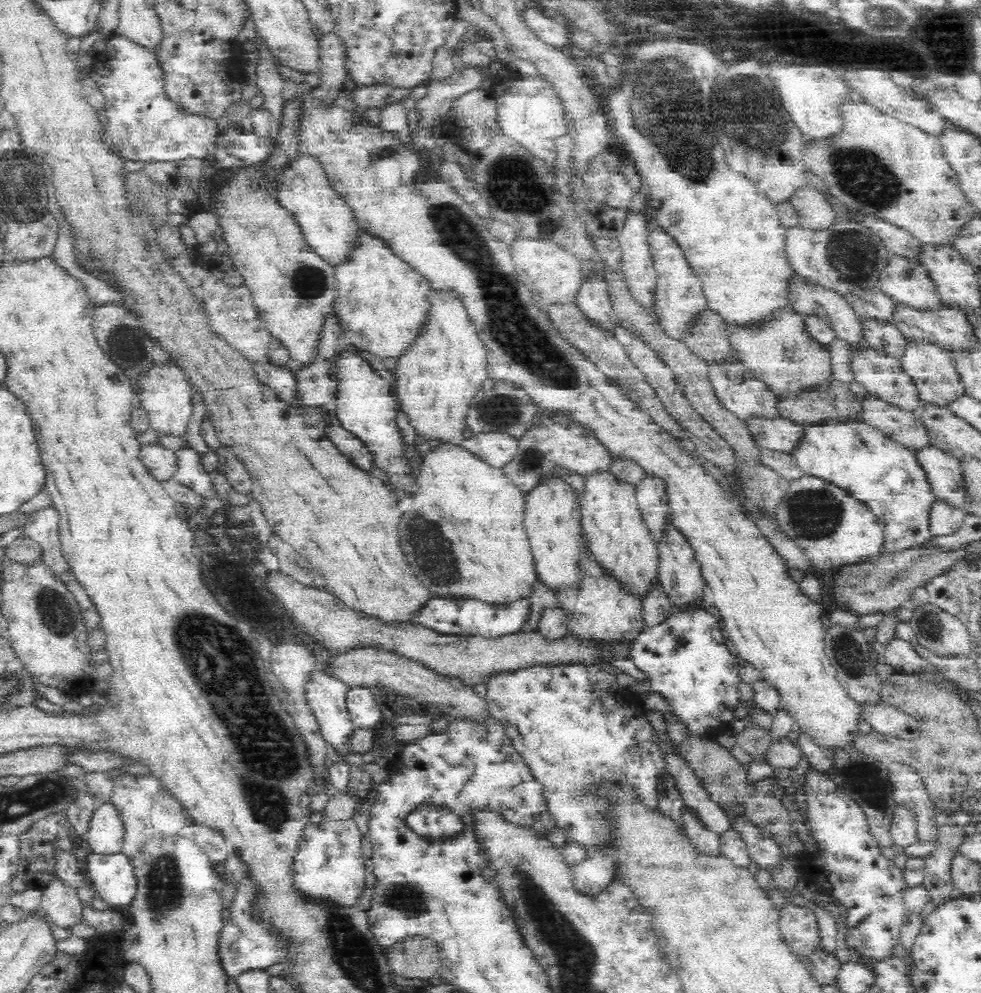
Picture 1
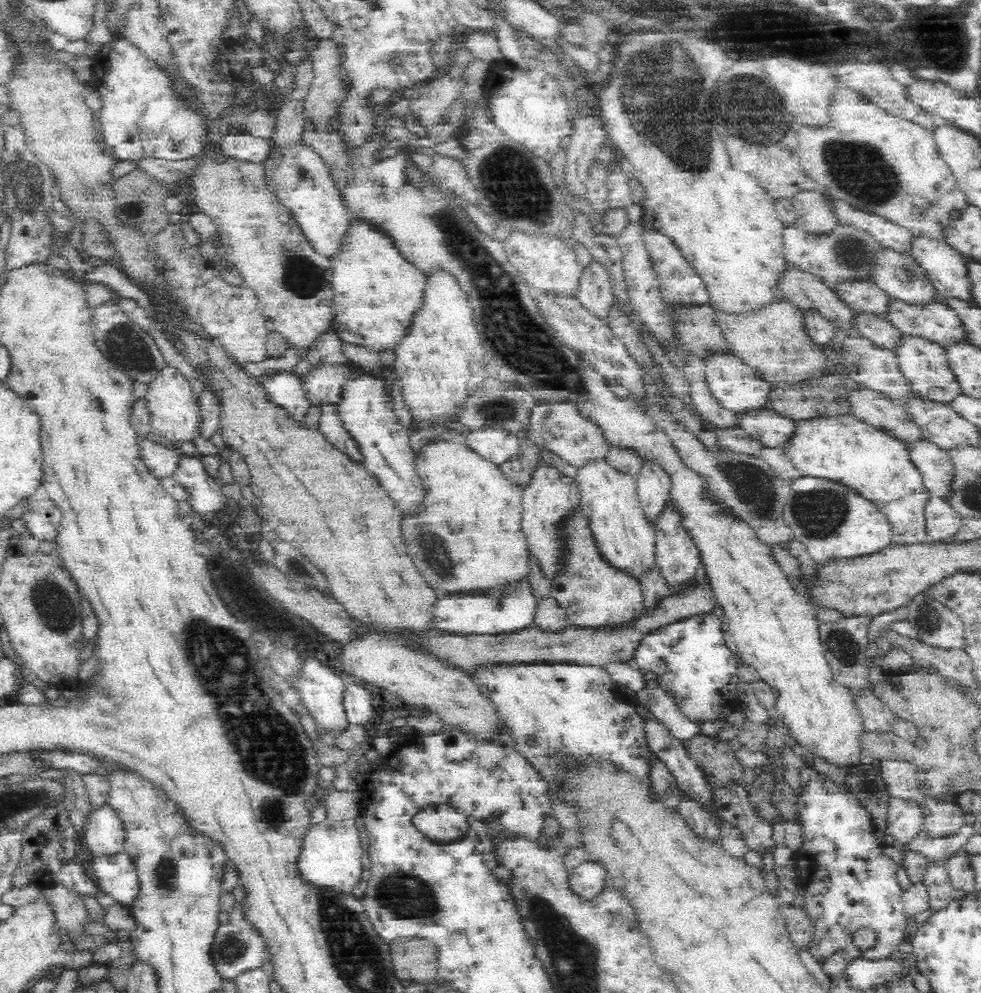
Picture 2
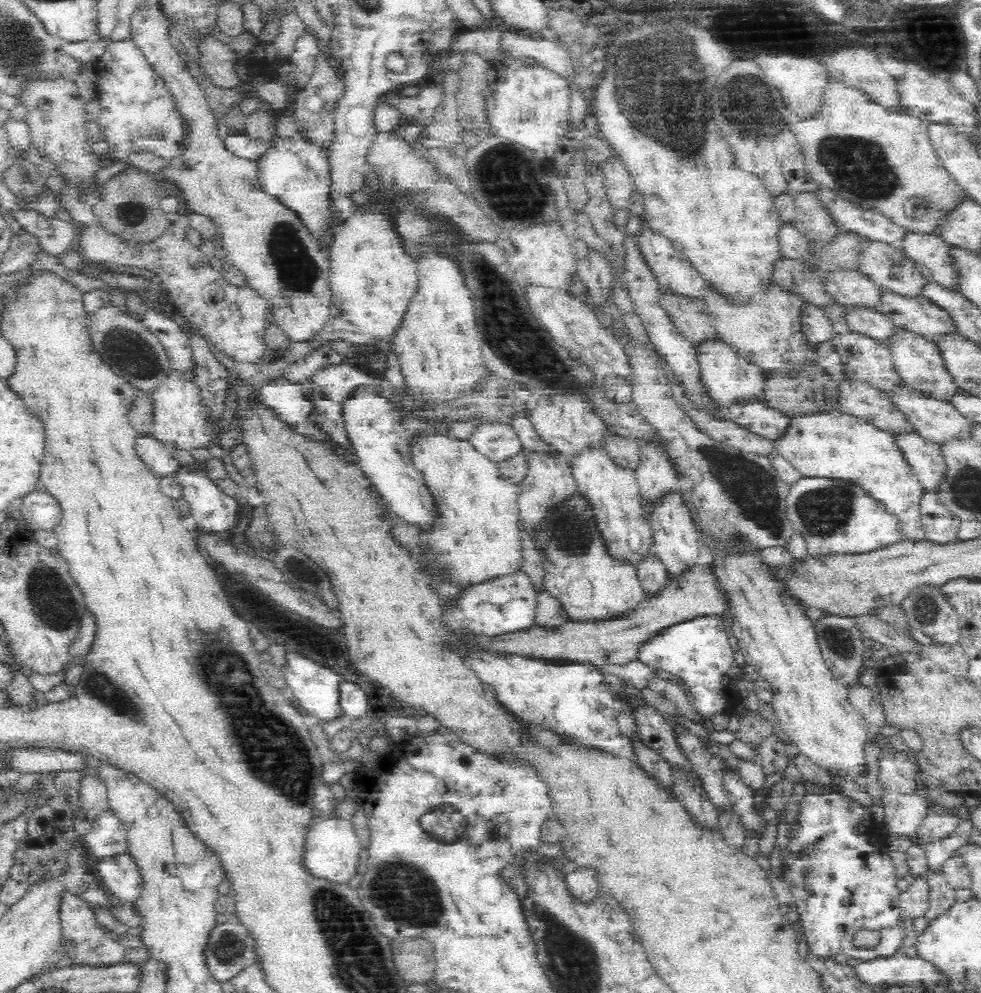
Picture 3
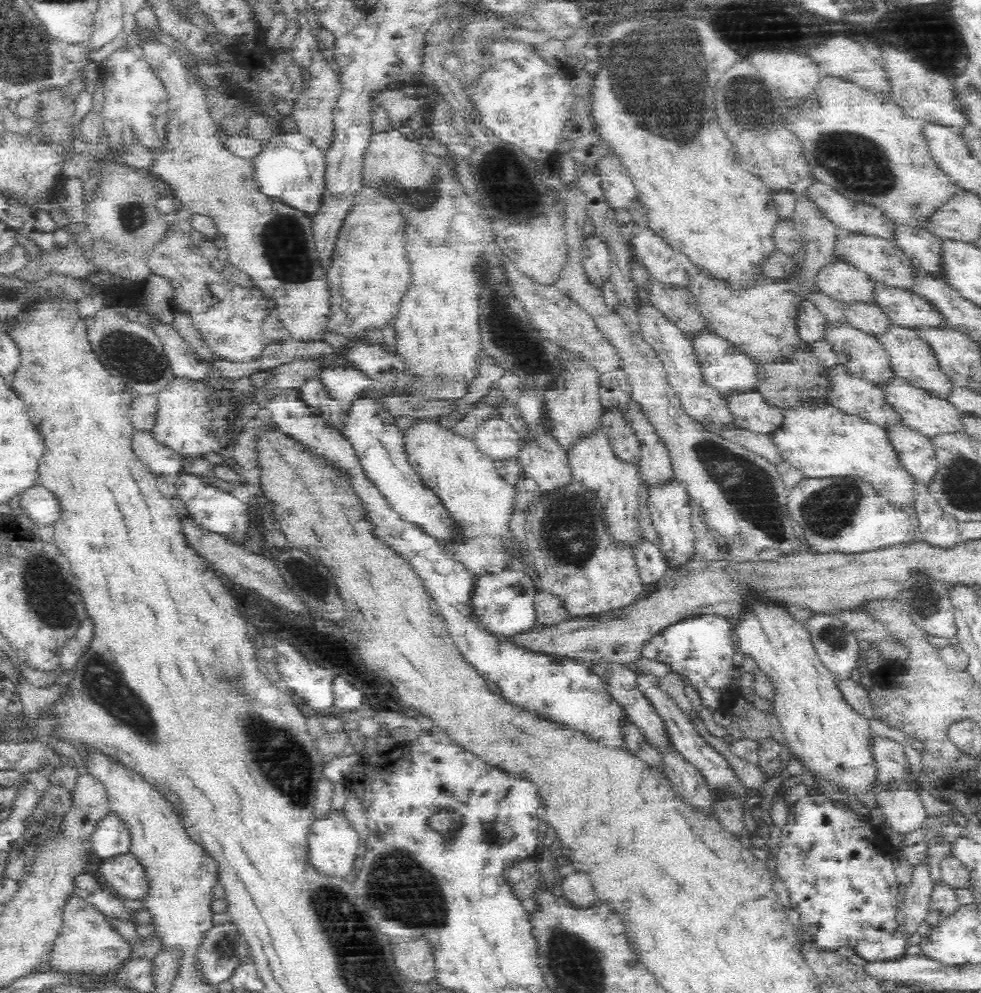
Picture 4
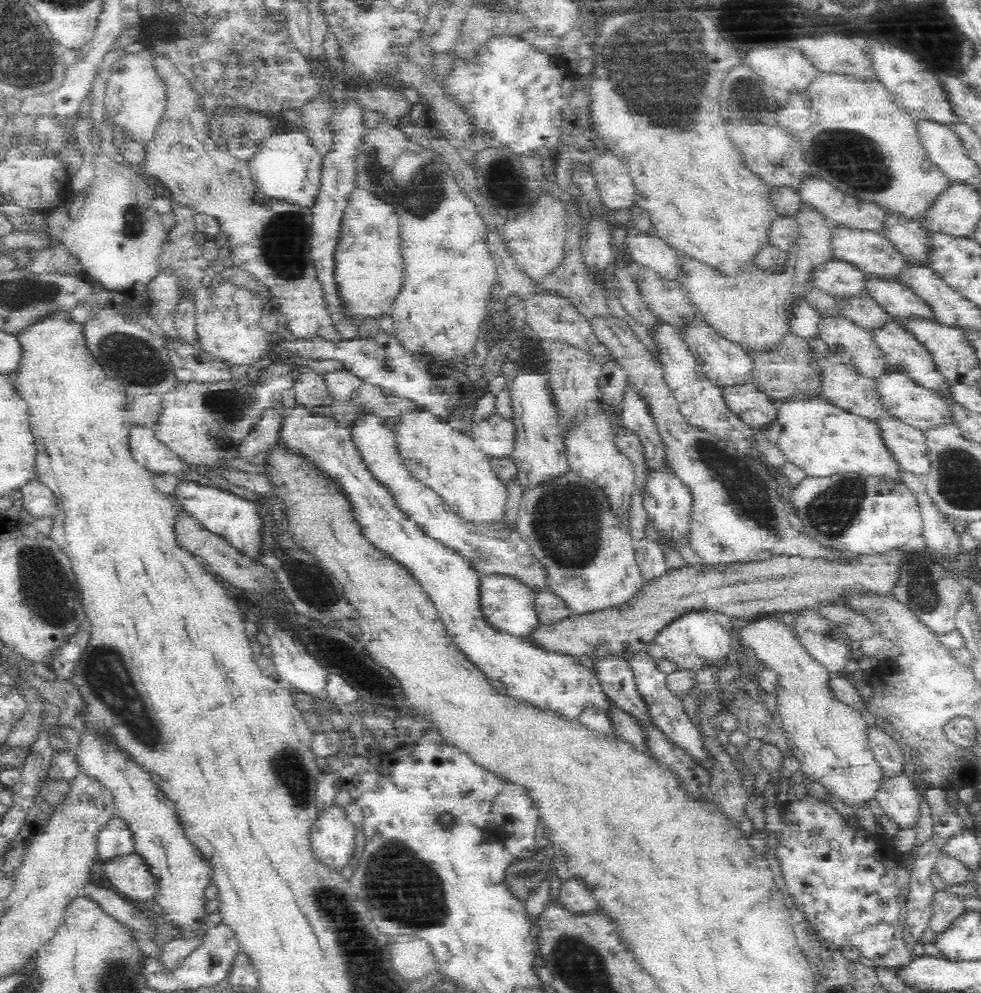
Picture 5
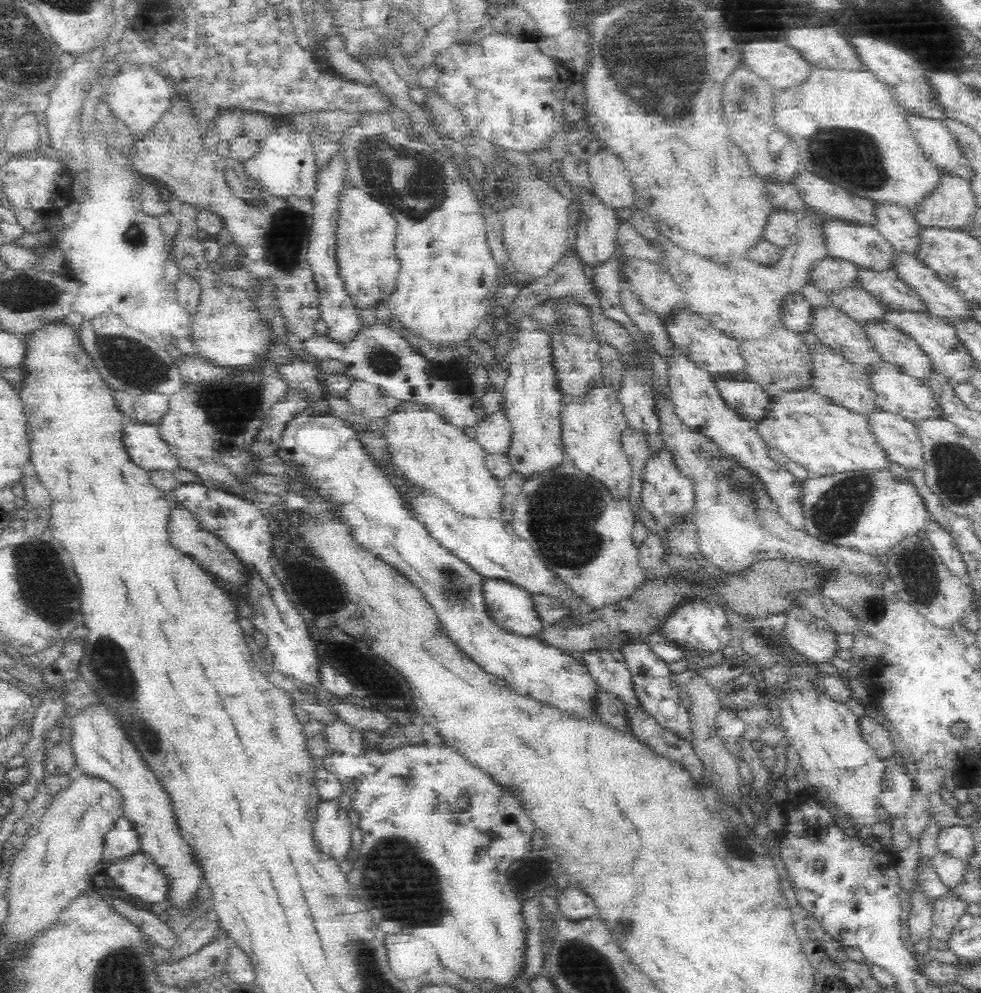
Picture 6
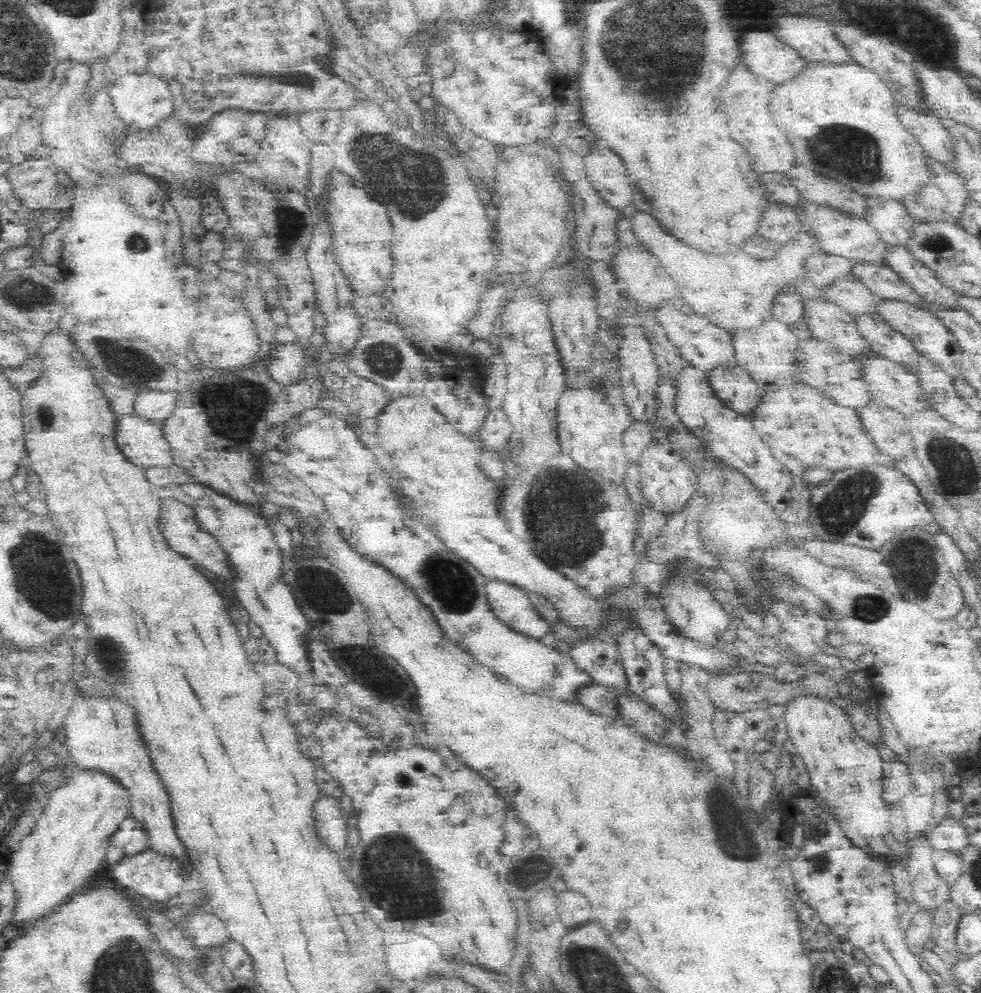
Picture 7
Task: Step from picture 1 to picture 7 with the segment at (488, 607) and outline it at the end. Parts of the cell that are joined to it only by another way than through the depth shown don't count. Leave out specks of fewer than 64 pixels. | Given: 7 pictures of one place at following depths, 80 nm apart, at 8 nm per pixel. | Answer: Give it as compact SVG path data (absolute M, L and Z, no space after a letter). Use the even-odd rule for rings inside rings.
M488 580L485 591L488 606L500 622L519 634L550 643L554 635L552 625L531 607L520 587Z

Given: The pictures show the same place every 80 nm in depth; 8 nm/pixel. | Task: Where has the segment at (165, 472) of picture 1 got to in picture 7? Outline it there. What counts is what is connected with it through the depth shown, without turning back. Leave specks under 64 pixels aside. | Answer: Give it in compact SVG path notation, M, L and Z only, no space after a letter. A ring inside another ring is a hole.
M118 414L114 420L114 440L122 456L134 466L147 470L152 467L174 468L166 424L152 418L132 414Z

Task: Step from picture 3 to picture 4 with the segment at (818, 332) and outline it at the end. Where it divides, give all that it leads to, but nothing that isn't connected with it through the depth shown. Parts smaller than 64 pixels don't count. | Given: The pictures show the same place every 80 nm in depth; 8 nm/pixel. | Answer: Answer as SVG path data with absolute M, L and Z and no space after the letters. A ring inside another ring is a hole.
M807 299L797 306L796 328L800 340L810 345L823 339L826 324L823 314Z

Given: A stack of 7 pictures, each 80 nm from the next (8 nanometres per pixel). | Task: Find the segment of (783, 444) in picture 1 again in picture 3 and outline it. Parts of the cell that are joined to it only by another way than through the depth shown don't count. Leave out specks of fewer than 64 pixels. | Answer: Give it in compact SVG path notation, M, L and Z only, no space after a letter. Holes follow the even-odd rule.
M763 395L736 399L733 403L728 408L730 420L752 433L775 441L788 428L785 414L768 407Z

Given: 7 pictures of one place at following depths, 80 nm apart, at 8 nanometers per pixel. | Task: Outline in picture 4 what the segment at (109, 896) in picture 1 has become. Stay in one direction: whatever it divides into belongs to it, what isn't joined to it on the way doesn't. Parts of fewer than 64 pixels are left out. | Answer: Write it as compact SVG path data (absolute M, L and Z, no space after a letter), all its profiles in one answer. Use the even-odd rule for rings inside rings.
M131 853L95 863L94 871L111 891L131 905L136 906L150 893L145 869Z

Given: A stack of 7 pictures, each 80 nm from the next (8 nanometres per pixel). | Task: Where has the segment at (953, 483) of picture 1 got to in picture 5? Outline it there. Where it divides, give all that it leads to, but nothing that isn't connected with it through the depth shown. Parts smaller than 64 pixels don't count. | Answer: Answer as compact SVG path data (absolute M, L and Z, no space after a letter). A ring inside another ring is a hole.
M890 415L874 422L880 430L884 446L899 468L924 479L930 465L923 432Z

